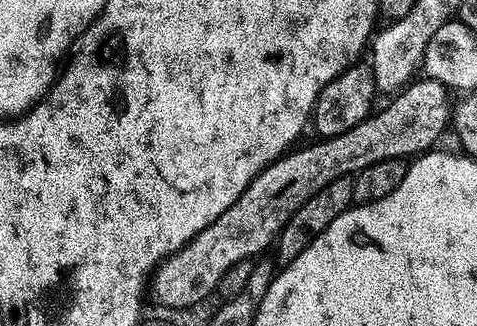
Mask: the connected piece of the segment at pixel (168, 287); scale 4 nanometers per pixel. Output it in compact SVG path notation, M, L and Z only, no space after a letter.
M430 80L412 81L403 87L390 99L391 102L384 110L376 109L374 113L368 116L361 124L349 128L341 136L315 140L312 146L307 146L304 150L300 148L292 149L290 152L271 162L266 168L256 176L241 192L241 196L209 228L202 230L193 240L189 240L185 246L171 254L163 261L149 284L150 293L155 293L155 298L163 306L168 306L171 310L187 310L190 306L195 306L198 302L206 300L210 294L214 295L219 288L221 276L233 268L233 264L245 262L254 259L254 254L259 254L262 250L272 249L273 243L278 239L279 234L285 228L285 224L325 184L329 184L335 178L346 178L354 176L359 171L369 168L369 164L377 164L381 160L389 158L410 159L412 156L418 156L424 152L430 151L436 145L435 142L443 134L443 129L448 129L449 123L453 118L453 98L447 87L442 86L440 82Z

